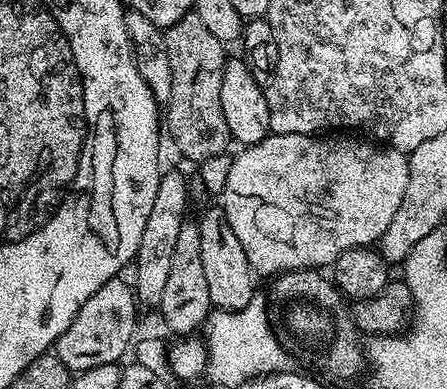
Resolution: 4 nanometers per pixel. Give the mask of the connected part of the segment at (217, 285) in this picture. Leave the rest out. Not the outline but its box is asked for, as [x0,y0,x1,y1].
[196,205,255,311]

